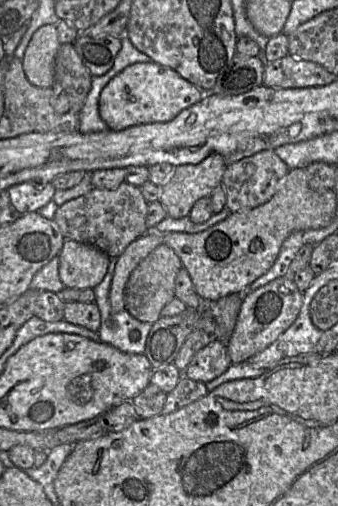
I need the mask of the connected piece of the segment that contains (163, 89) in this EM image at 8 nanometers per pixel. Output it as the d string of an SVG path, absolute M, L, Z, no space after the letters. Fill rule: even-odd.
M153 61L137 62L113 77L99 98L99 114L110 130L173 120L181 111L199 102L205 92L174 69Z

